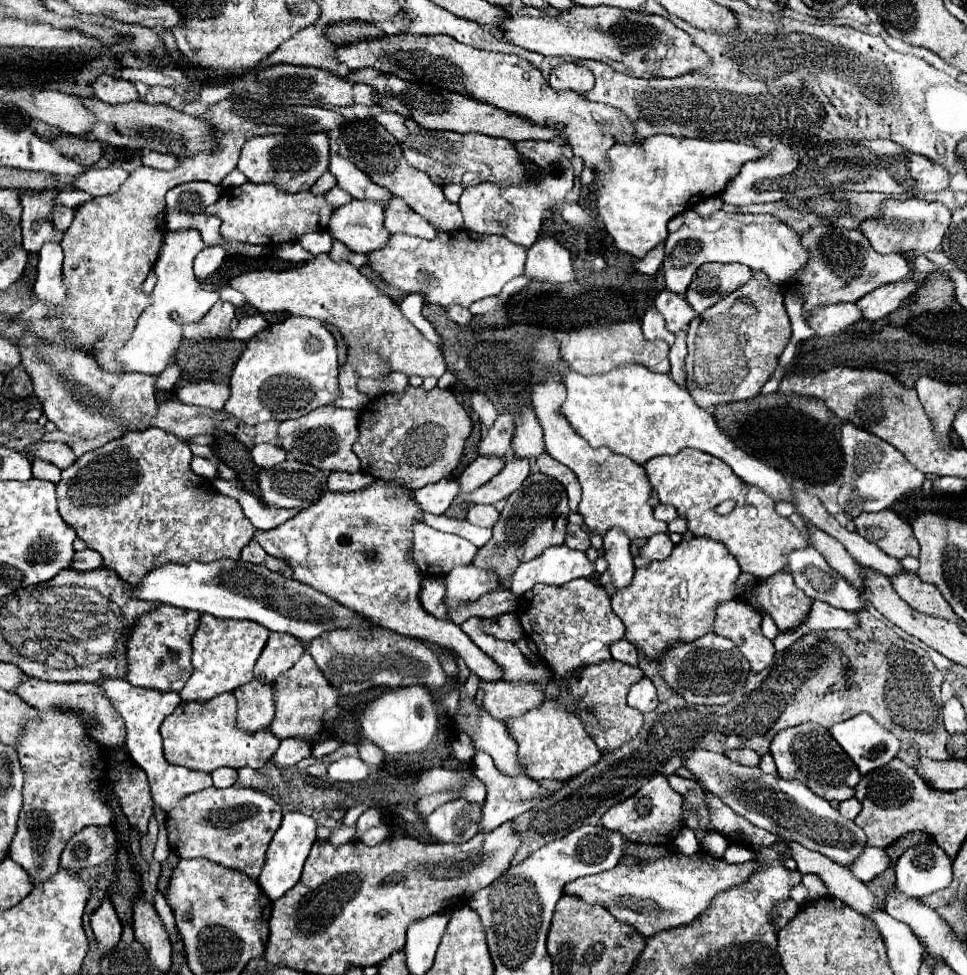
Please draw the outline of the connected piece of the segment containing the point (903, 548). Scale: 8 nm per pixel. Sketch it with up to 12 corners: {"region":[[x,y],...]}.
{"region":[[889,509],[861,513],[863,539],[895,559],[919,555],[911,525]]}

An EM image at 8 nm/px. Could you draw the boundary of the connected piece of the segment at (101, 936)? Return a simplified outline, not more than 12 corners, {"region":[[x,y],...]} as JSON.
{"region":[[109,897],[91,915],[103,953],[117,945],[121,923]]}

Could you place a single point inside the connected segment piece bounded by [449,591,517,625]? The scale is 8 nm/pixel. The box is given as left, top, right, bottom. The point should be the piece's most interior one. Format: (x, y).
(499, 602)

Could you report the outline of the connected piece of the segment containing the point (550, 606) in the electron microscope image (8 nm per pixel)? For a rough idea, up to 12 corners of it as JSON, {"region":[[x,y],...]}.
{"region":[[591,579],[535,585],[519,613],[559,685],[625,635]]}

